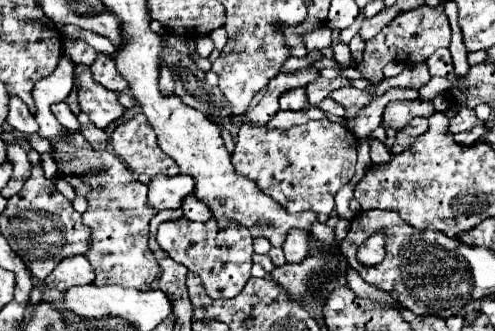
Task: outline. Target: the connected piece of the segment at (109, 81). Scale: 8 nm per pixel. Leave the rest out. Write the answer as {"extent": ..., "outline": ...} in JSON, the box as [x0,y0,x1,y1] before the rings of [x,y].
{"extent":[90,53,128,93],"outline":[[[98,53],[96,61],[90,65],[90,69],[92,69],[94,81],[100,83],[100,85],[104,85],[106,89],[116,91],[116,93],[122,93],[122,91],[128,89],[126,79],[122,79],[122,75],[118,75],[118,71],[114,67],[114,59],[110,59],[108,55]]]}

